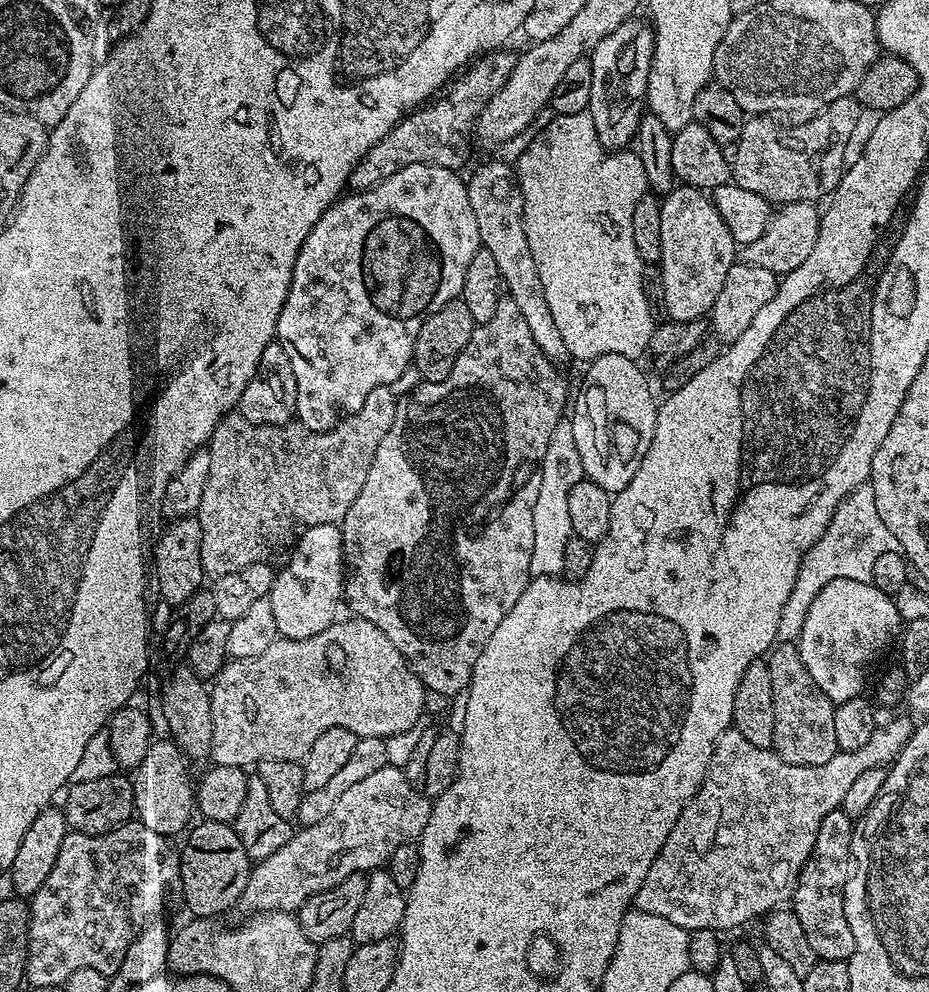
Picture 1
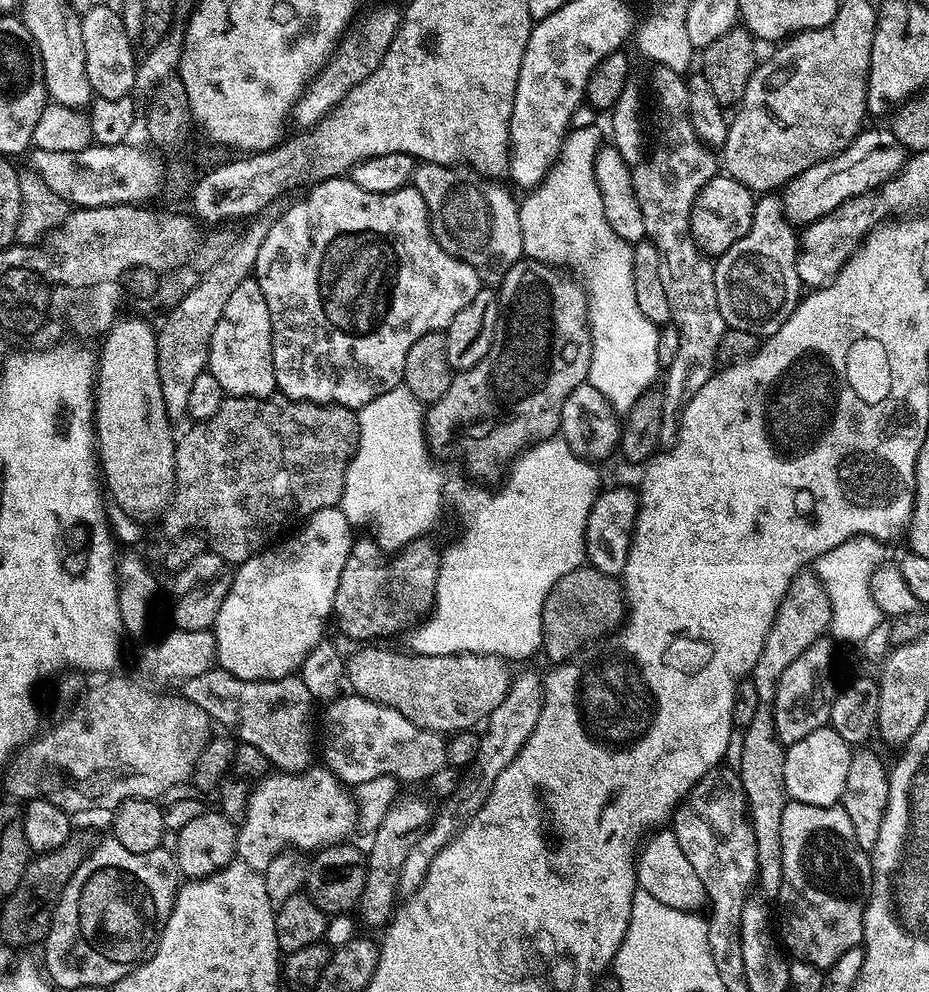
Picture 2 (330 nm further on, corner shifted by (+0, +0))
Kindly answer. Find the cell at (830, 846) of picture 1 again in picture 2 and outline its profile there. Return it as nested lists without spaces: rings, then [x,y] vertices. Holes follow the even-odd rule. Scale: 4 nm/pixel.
[[[789,799],[788,805],[782,810],[782,886],[778,903],[780,903],[780,920],[778,916],[778,932],[782,937],[783,947],[792,960],[810,962],[810,966],[818,966],[821,970],[827,970],[846,954],[846,950],[854,950],[861,947],[864,942],[864,907],[868,905],[868,891],[872,888],[872,861],[869,853],[858,846],[858,838],[854,838],[854,826],[850,818],[846,818],[846,810],[842,806],[807,805],[805,802]]]

